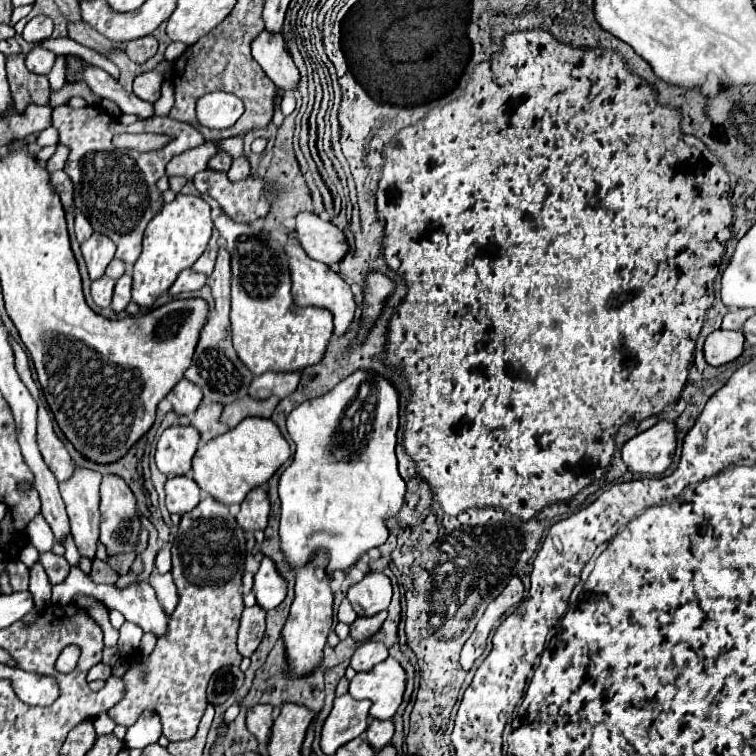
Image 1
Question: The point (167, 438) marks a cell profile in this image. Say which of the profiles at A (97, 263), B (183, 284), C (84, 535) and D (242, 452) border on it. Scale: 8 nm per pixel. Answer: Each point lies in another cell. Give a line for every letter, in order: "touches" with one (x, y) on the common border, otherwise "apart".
A: apart
B: apart
C: apart
D: touches (192, 457)

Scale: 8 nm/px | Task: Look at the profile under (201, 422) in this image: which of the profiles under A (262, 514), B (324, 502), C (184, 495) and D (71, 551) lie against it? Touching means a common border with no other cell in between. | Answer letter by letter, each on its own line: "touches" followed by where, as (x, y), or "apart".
A: apart
B: apart
C: apart
D: apart

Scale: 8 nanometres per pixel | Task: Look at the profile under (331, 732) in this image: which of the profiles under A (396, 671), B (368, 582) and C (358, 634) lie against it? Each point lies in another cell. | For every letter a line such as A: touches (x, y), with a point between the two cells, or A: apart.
A: touches (362, 699)
B: apart
C: apart

